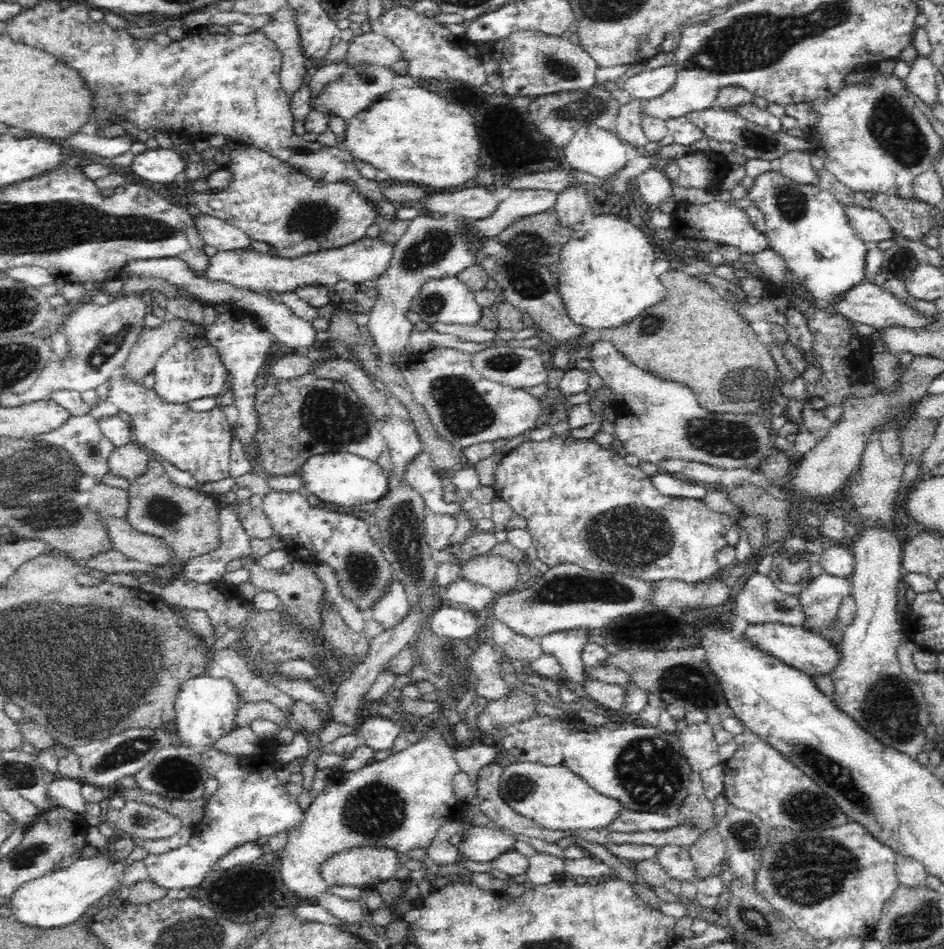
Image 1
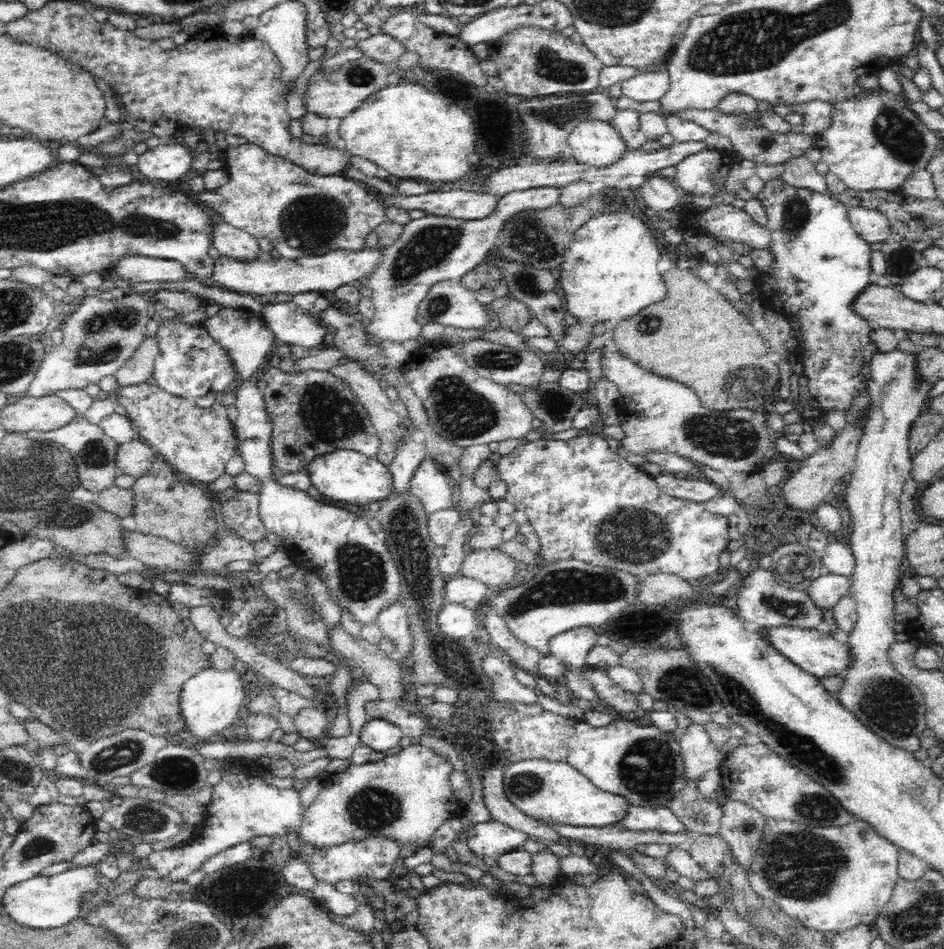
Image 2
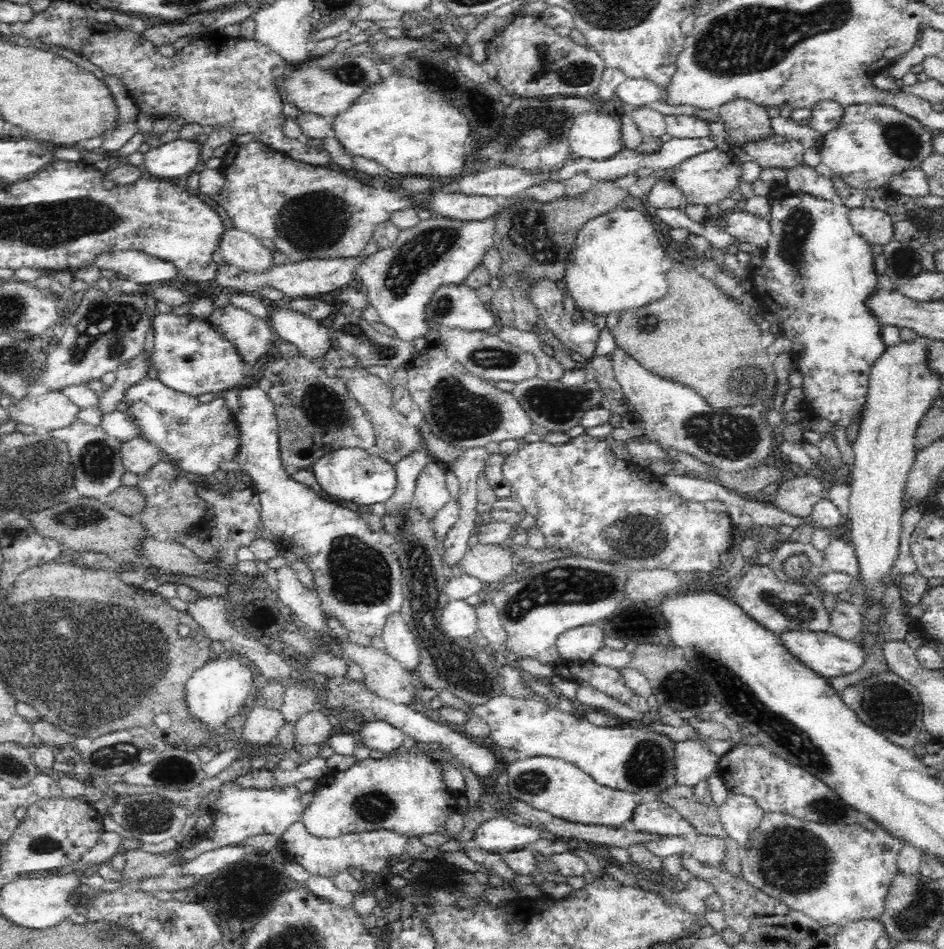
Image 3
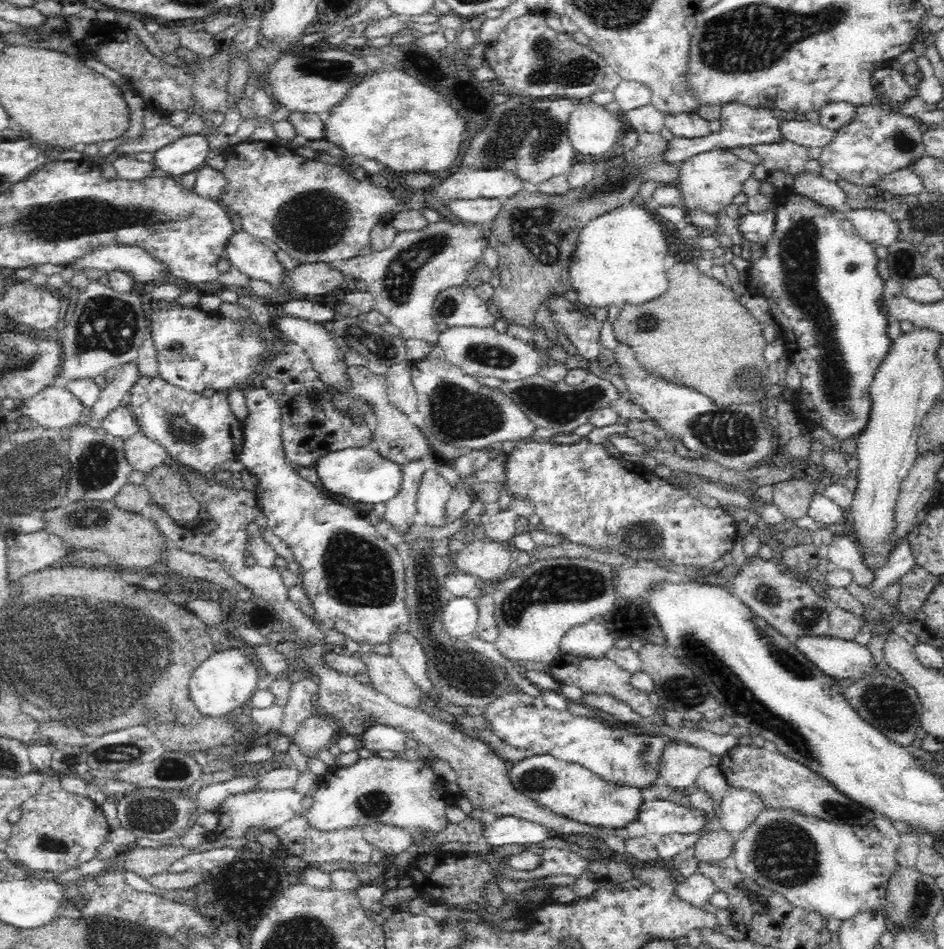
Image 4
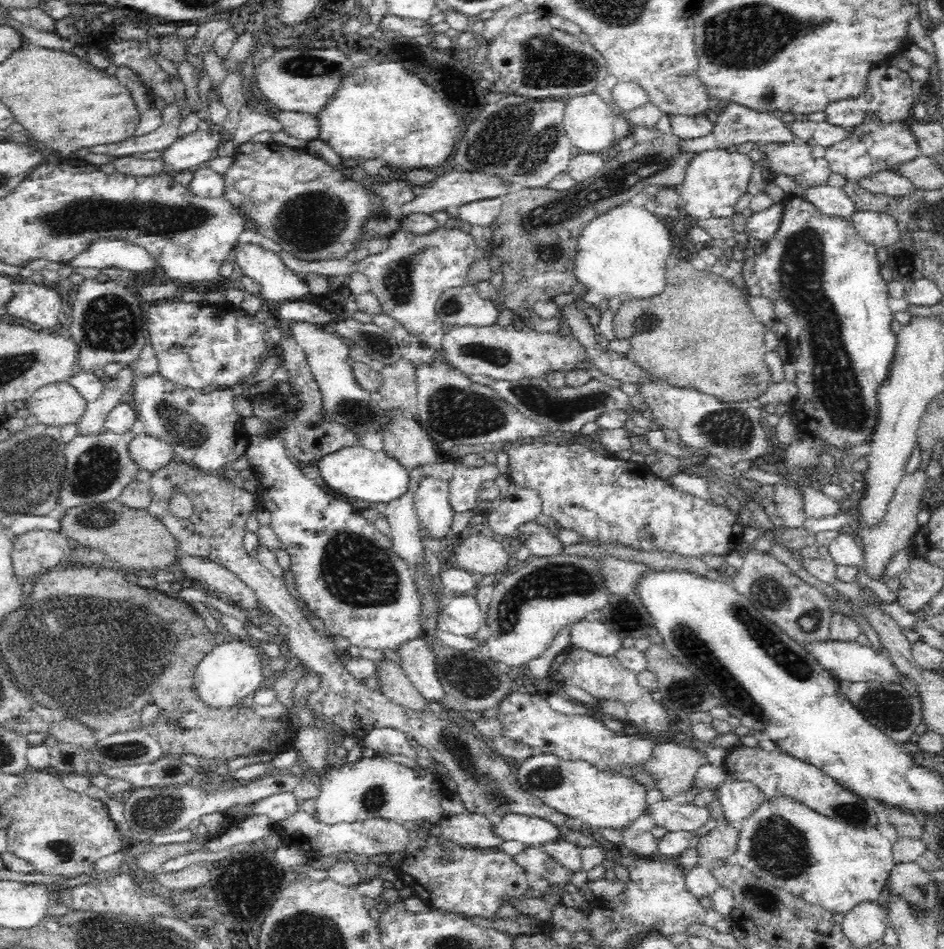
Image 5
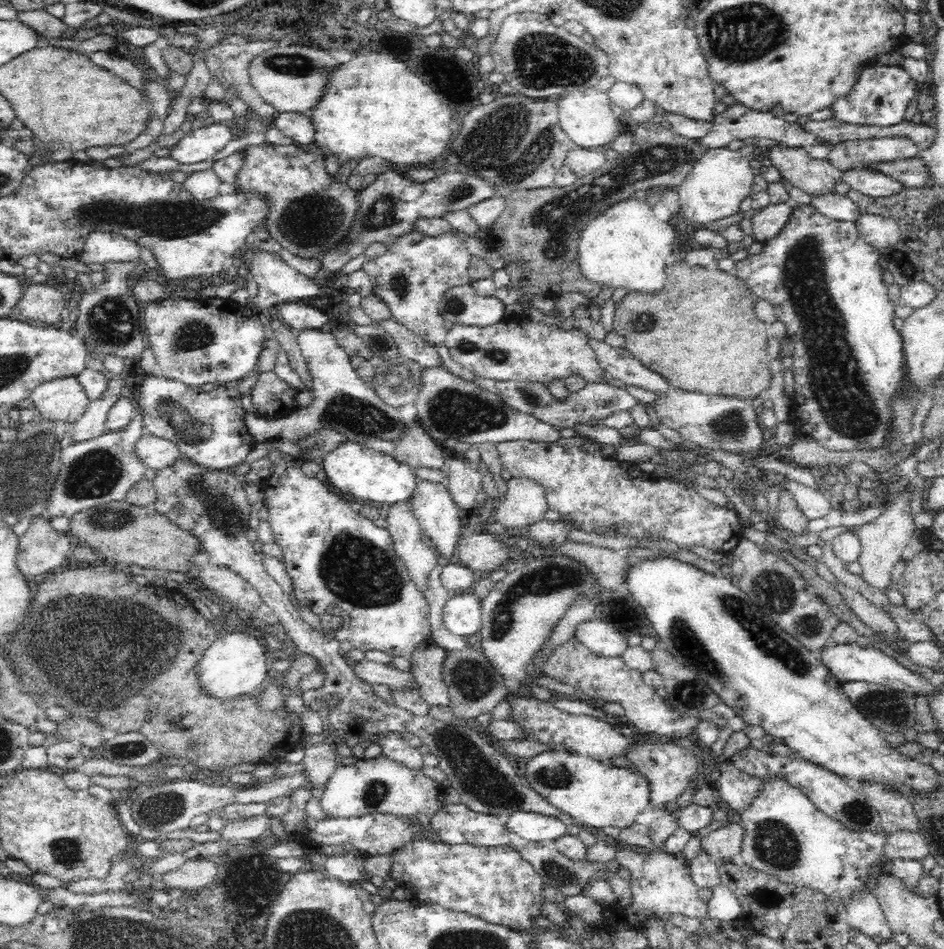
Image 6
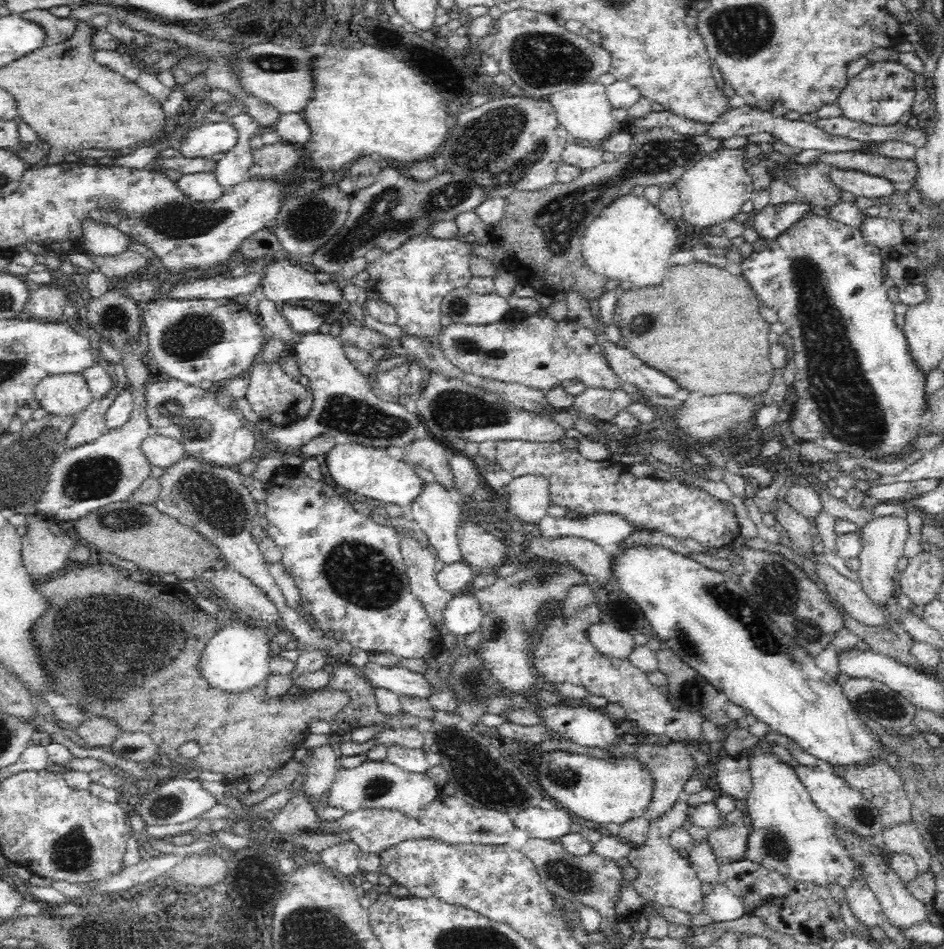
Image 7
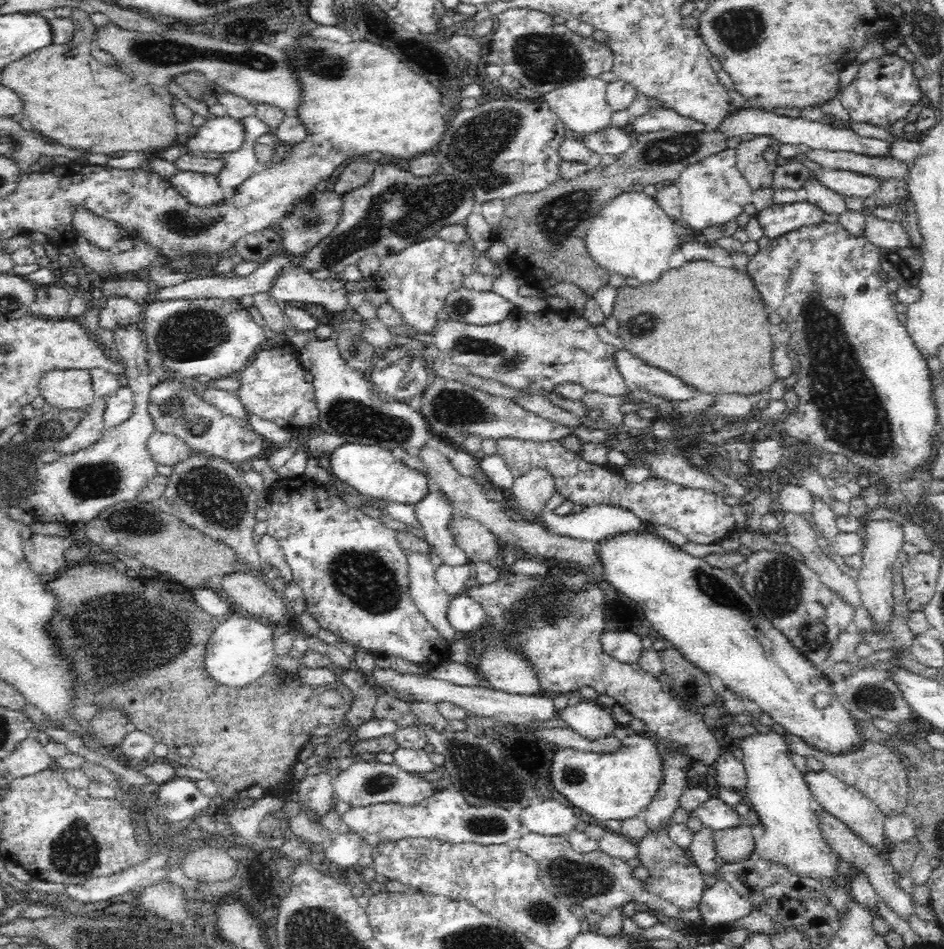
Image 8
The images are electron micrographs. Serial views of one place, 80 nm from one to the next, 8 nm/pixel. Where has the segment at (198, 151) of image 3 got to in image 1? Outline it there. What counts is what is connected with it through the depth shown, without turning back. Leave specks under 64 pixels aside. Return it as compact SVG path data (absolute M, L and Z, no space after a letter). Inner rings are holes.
M158 147L146 149L146 151L135 156L129 170L150 183L169 183L180 174L184 173L188 160L178 151Z

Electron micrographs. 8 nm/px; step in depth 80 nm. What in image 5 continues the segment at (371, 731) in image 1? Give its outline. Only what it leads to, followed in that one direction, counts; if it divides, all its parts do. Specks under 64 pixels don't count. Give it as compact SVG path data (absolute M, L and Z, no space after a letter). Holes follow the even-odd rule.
M378 728L369 732L361 739L360 744L363 748L373 749L379 755L393 755L406 756L410 760L417 760L416 747L408 743L408 737L400 730L392 728Z

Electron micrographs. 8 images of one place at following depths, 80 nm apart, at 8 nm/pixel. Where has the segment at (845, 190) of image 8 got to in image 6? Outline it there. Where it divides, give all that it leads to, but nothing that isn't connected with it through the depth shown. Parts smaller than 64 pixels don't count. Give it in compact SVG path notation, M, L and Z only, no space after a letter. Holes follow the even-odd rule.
M852 169L841 171L837 178L846 184L849 190L861 192L869 198L885 198L893 196L902 190L903 184L888 175L868 169Z

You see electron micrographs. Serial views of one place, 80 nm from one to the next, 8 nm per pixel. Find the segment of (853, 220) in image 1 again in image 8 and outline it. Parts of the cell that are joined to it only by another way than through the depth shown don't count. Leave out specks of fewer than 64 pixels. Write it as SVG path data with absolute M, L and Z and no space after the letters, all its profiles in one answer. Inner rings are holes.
M865 212L865 216L865 238L880 250L911 246L910 236L904 226L890 216L883 219L869 212Z

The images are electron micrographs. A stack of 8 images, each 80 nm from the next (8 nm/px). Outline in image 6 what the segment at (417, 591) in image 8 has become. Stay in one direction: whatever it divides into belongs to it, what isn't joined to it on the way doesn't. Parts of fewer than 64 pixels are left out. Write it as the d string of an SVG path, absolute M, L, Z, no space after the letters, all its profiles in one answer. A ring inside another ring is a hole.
M411 501L390 505L384 514L387 529L394 537L394 548L397 555L405 562L411 581L416 590L426 596L430 572L437 565L436 551L422 543L421 528L411 511Z

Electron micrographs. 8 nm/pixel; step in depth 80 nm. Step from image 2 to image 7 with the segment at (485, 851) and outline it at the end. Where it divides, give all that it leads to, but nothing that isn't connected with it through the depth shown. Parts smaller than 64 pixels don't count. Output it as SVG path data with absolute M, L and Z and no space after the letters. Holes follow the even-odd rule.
M551 800L540 807L526 807L517 813L514 822L528 837L554 840L569 834L576 820L572 812Z

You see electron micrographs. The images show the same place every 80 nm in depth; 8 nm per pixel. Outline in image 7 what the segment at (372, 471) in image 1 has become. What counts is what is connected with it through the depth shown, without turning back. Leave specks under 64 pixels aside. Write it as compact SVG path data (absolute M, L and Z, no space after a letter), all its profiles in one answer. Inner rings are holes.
M338 443L326 454L325 460L329 474L340 486L356 492L360 496L368 496L374 500L391 502L410 507L418 499L426 483L416 474L411 464L396 459L382 447L356 443Z

